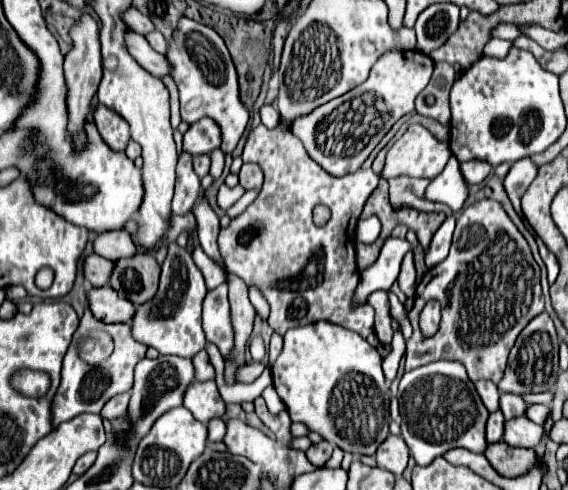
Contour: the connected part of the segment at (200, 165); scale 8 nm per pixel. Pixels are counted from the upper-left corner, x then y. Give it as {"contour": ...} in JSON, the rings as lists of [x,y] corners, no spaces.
{"contour":[[[201,154],[201,156],[195,156],[193,158],[193,170],[195,170],[195,174],[199,176],[199,178],[203,178],[203,176],[207,176],[209,174],[209,156],[207,154]]]}

